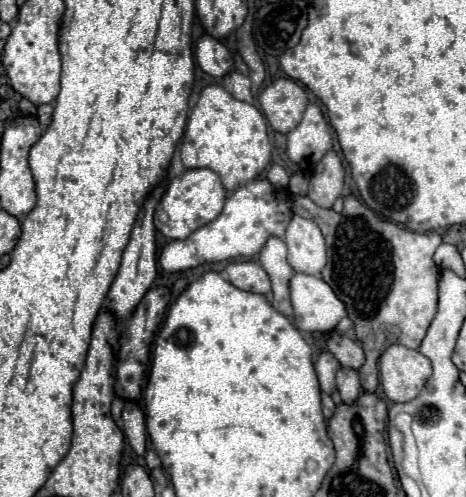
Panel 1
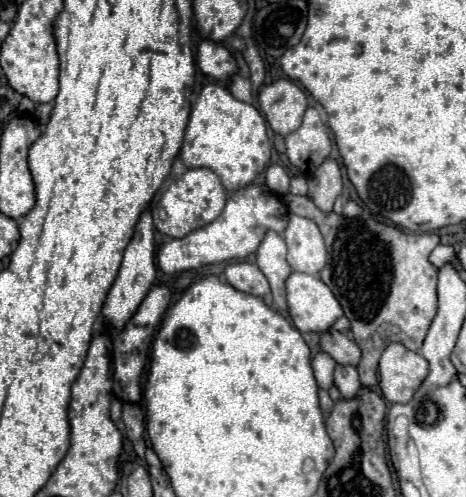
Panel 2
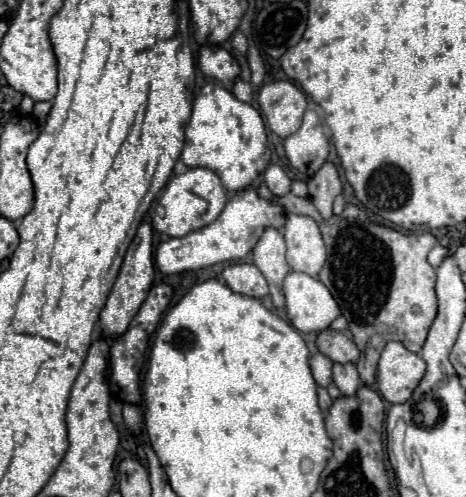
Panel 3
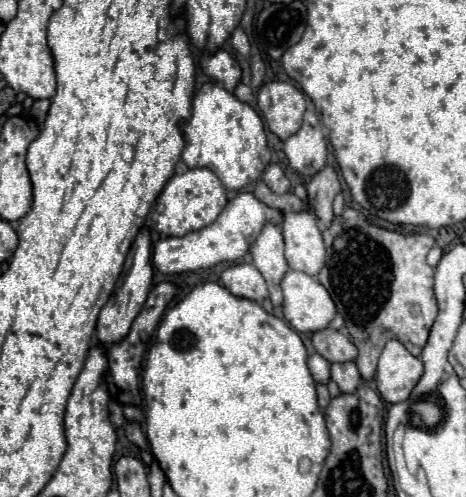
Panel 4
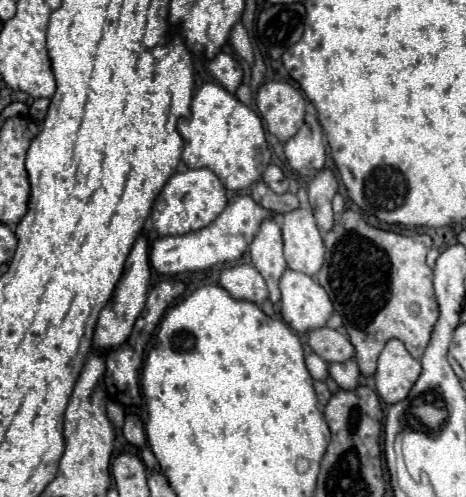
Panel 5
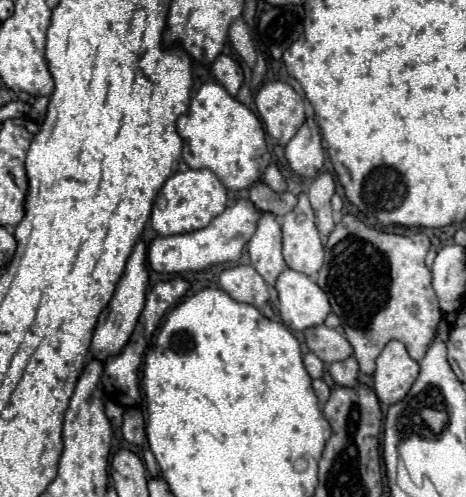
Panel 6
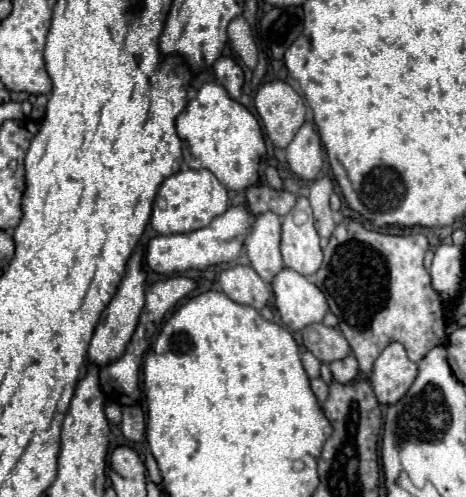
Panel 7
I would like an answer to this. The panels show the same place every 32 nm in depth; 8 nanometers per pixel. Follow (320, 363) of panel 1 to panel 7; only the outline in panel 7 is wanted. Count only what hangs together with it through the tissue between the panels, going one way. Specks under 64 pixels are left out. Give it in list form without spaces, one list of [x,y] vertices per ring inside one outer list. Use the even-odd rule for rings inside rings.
[[[310,352],[302,354],[302,366],[304,366],[304,370],[306,370],[306,374],[310,378],[318,378],[320,376],[320,362]]]

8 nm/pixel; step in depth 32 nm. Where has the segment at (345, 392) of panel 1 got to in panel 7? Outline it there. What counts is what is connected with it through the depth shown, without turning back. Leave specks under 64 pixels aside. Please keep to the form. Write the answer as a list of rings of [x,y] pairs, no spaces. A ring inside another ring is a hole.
[[[348,354],[342,360],[330,362],[330,370],[334,380],[340,380],[340,384],[350,384],[358,376],[358,362],[352,354]]]

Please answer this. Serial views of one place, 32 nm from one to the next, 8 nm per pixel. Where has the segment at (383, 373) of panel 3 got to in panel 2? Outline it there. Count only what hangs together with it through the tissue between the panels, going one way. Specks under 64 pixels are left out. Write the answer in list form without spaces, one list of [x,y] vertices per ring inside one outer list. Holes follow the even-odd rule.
[[[392,342],[386,346],[378,366],[378,384],[388,402],[412,400],[416,388],[420,388],[428,374],[428,362],[404,344]]]

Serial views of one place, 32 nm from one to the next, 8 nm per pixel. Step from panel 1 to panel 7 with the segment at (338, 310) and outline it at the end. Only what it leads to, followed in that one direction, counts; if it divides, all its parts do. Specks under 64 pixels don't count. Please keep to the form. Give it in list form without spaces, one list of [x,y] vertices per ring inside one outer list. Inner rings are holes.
[[[282,268],[272,280],[274,308],[282,322],[292,330],[302,330],[312,322],[322,322],[328,312],[324,294],[304,276],[290,268]]]

